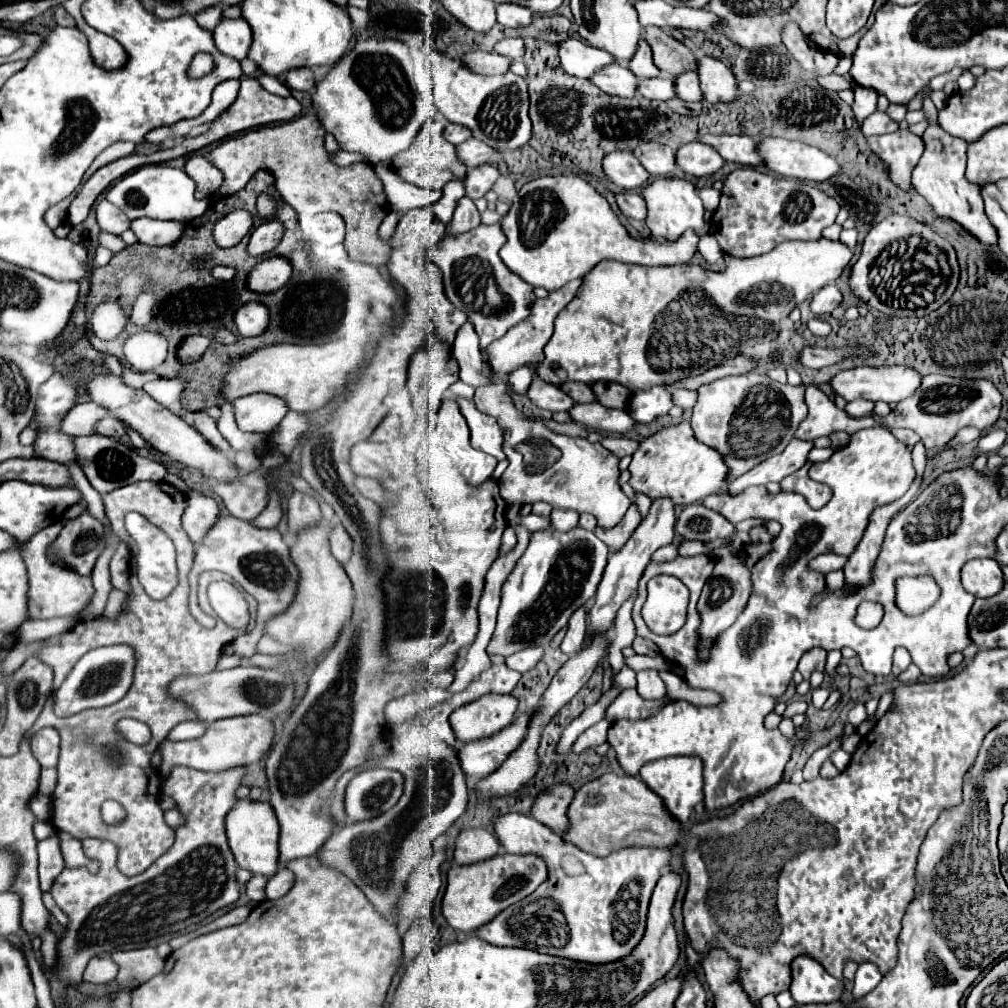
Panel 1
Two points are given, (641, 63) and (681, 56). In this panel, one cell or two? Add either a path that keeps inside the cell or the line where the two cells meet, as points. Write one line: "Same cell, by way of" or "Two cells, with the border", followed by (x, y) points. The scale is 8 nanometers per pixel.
Two cells, with the border (642, 38), (648, 43), (648, 48), (651, 48), (653, 63), (657, 69), (660, 69), (662, 74)

